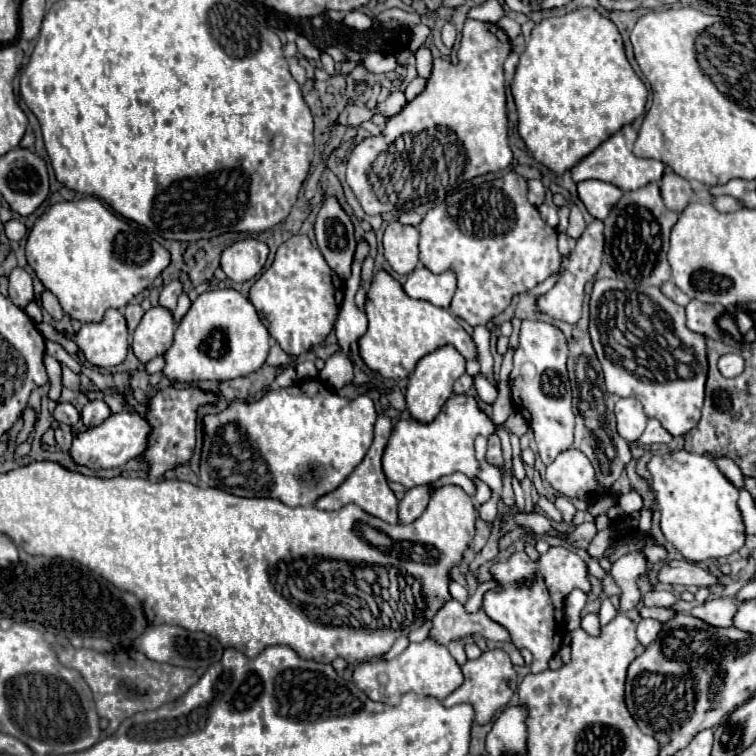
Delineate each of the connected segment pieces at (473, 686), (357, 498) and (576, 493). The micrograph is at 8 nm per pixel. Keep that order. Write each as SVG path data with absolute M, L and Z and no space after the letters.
M489 649L479 659L467 661L461 669L465 675L465 683L461 687L457 687L447 699L443 699L443 705L467 703L475 709L475 723L487 725L497 711L505 709L509 705L513 691L517 689L517 673L513 669L513 663L505 651Z
M381 415L375 423L375 437L373 437L373 443L365 455L365 459L355 467L355 471L333 491L333 493L327 493L323 495L319 501L317 501L317 507L319 509L341 509L349 503L355 503L359 505L363 511L395 525L399 523L399 501L395 497L395 493L391 491L389 483L387 483L387 477L383 473L383 467L381 467L381 459L383 459L383 453L385 453L385 447L387 447L387 441L391 437L391 419L387 415Z
M575 447L565 449L551 465L547 465L545 479L555 491L569 499L577 497L583 501L591 501L599 495L611 495L617 503L621 497L619 491L615 491L613 487L605 487L597 481L591 461L583 451Z

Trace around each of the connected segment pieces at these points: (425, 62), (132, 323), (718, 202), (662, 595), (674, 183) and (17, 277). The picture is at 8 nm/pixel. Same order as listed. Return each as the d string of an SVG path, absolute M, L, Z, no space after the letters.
M419 47L415 51L415 59L417 59L417 73L421 77L429 77L431 75L431 69L433 69L433 55L431 55L431 49L429 47Z
M127 305L125 309L123 309L123 315L125 315L125 321L127 321L127 329L129 329L129 333L133 333L135 331L135 327L139 325L139 321L143 319L143 309L141 309L141 305Z
M715 197L713 205L715 205L715 209L721 211L721 213L731 213L731 211L741 209L741 203L735 201L733 197Z
M649 591L643 595L643 603L645 607L671 607L677 603L677 599L673 597L671 591Z
M665 173L659 187L661 187L661 195L663 195L667 209L671 209L675 213L681 213L695 195L691 183L687 179L679 177L677 173Z
M15 267L13 273L9 275L9 299L19 305L21 309L33 301L33 283L31 283L31 275L27 271L23 271L21 267Z

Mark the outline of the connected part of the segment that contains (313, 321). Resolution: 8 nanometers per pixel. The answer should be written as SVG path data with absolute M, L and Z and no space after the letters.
M293 235L277 249L273 265L253 283L249 289L249 299L255 305L263 325L271 337L279 341L283 351L299 357L311 347L321 345L333 331L343 293L339 293L333 271L323 253L305 235Z

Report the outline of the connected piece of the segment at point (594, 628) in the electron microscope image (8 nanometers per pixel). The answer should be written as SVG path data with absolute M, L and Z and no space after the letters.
M589 613L589 615L585 615L585 617L581 619L581 627L583 627L589 635L599 635L599 633L601 633L599 619L597 619L597 615L593 615L593 613Z

